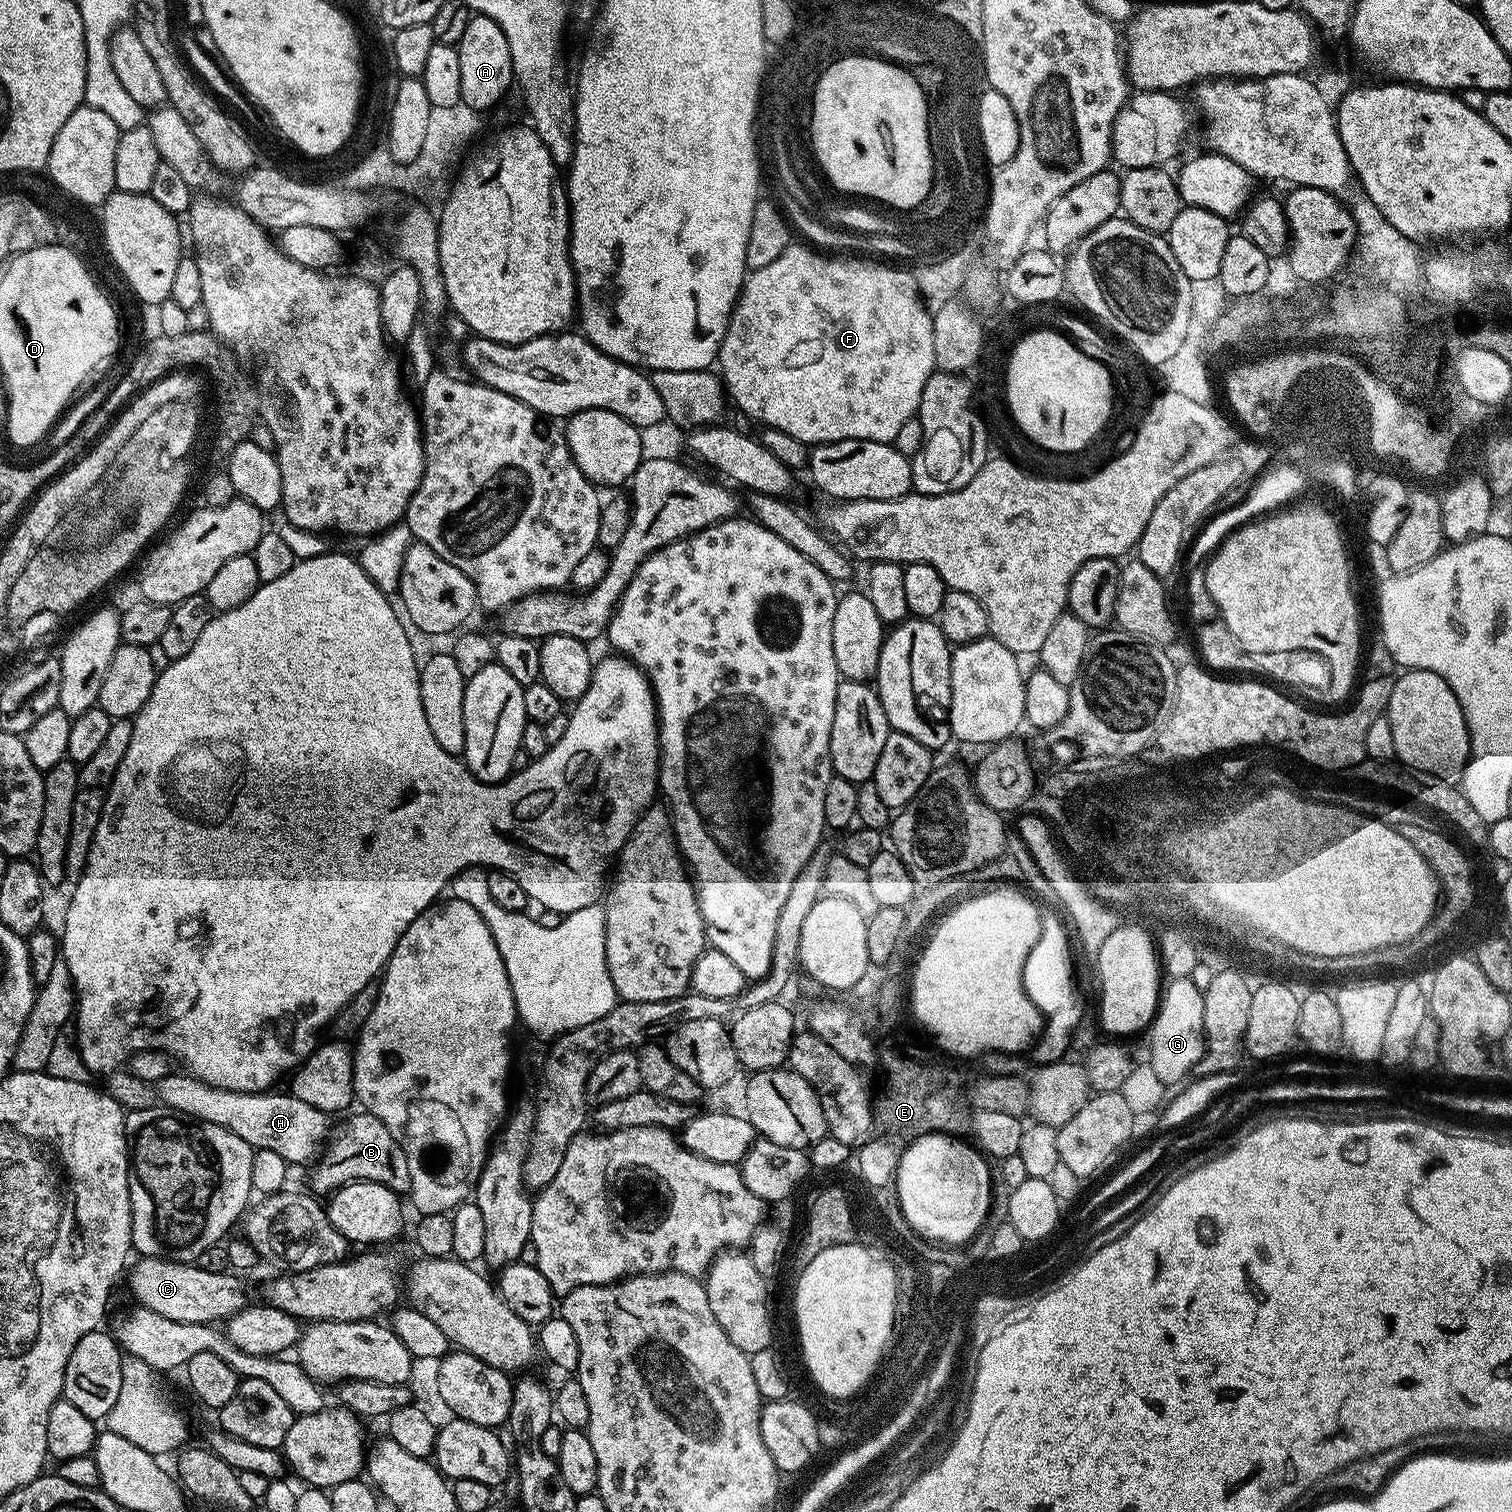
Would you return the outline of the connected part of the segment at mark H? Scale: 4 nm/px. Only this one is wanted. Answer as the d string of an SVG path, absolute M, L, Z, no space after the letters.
M173 1071L166 1078L162 1078L154 1085L159 1103L165 1108L172 1108L175 1112L185 1112L202 1122L214 1122L214 1126L222 1126L230 1130L230 1134L238 1134L242 1142L246 1142L252 1149L270 1150L280 1154L288 1166L294 1164L311 1165L321 1155L326 1141L334 1127L329 1113L321 1108L310 1106L310 1102L302 1102L302 1098L292 1095L291 1091L265 1090L263 1092L239 1092L229 1088L219 1088L208 1084L204 1080L189 1074L187 1071Z

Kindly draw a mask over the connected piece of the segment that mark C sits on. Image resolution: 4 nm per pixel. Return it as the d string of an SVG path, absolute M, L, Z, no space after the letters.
M148 1255L140 1258L136 1265L134 1264L131 1268L133 1267L132 1292L136 1295L135 1303L139 1307L154 1310L154 1314L162 1314L162 1318L195 1324L224 1322L228 1317L241 1312L249 1303L239 1275L229 1274L227 1271L207 1272L197 1268L192 1262L176 1263L173 1260Z

